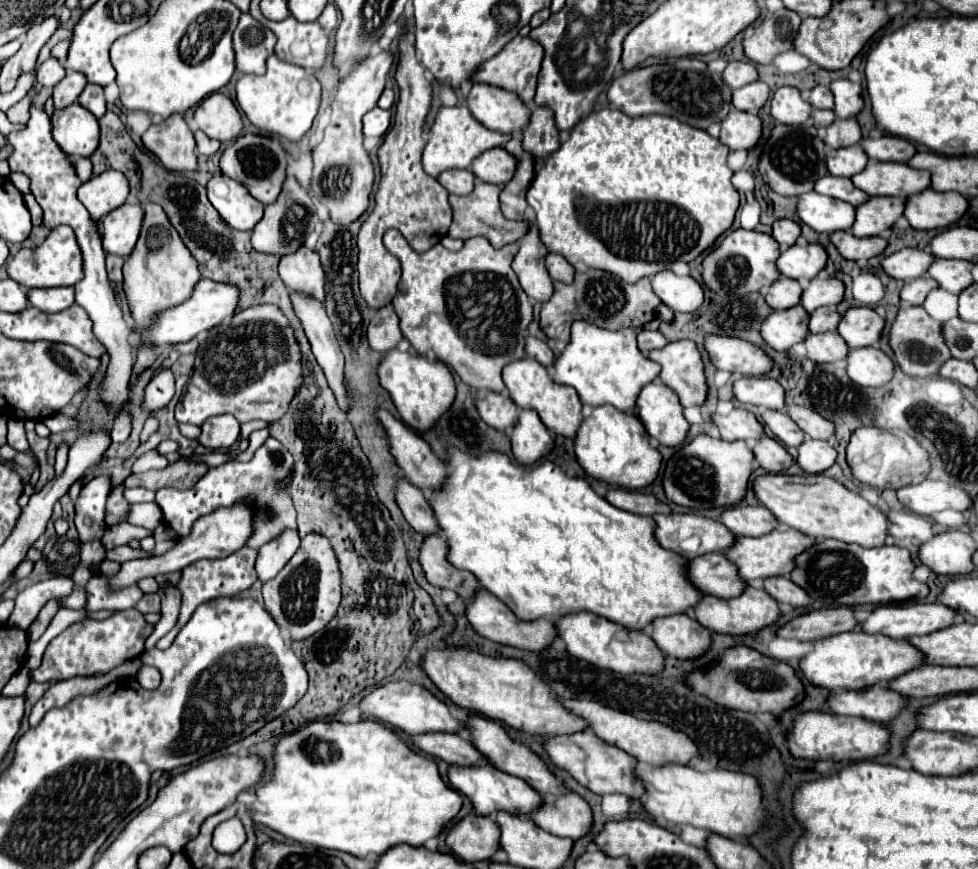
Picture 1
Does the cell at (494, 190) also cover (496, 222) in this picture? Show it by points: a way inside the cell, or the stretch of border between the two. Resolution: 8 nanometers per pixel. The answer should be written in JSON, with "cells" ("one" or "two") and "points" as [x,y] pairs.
{"cells":"one","points":[[488,208]]}

